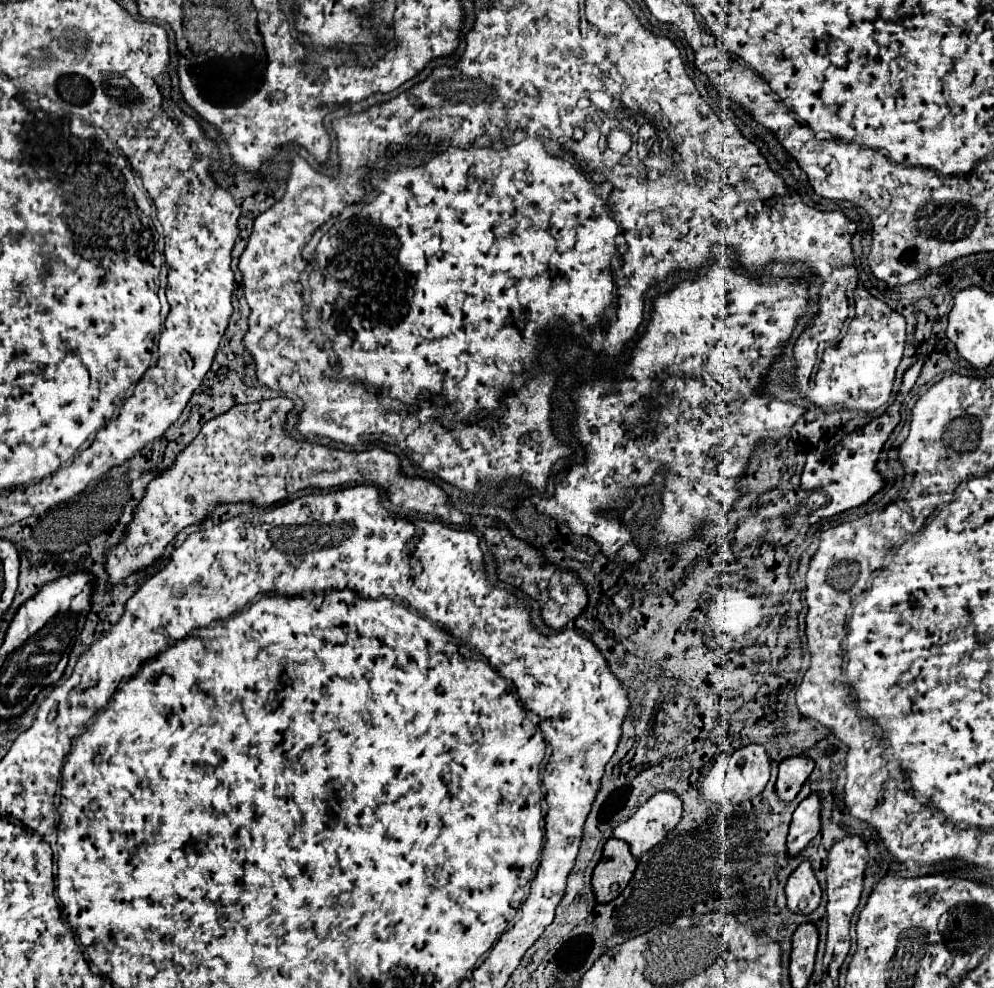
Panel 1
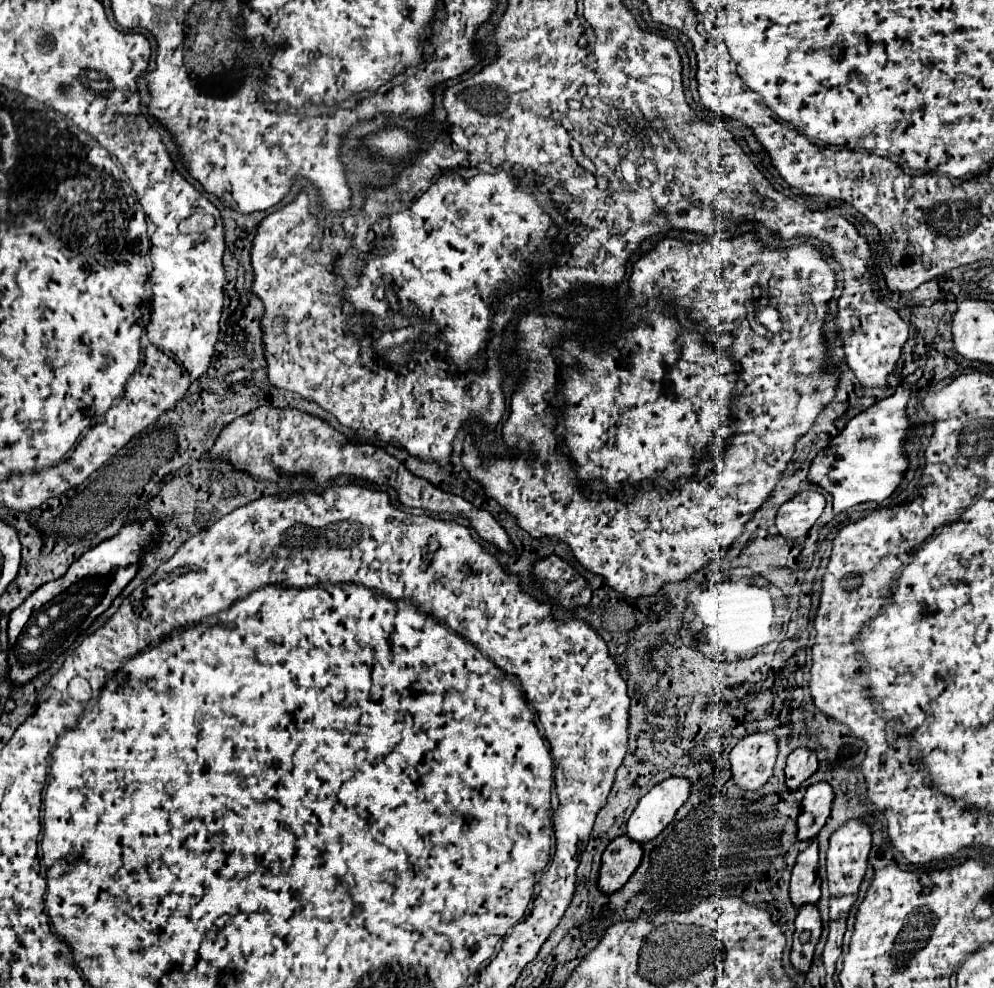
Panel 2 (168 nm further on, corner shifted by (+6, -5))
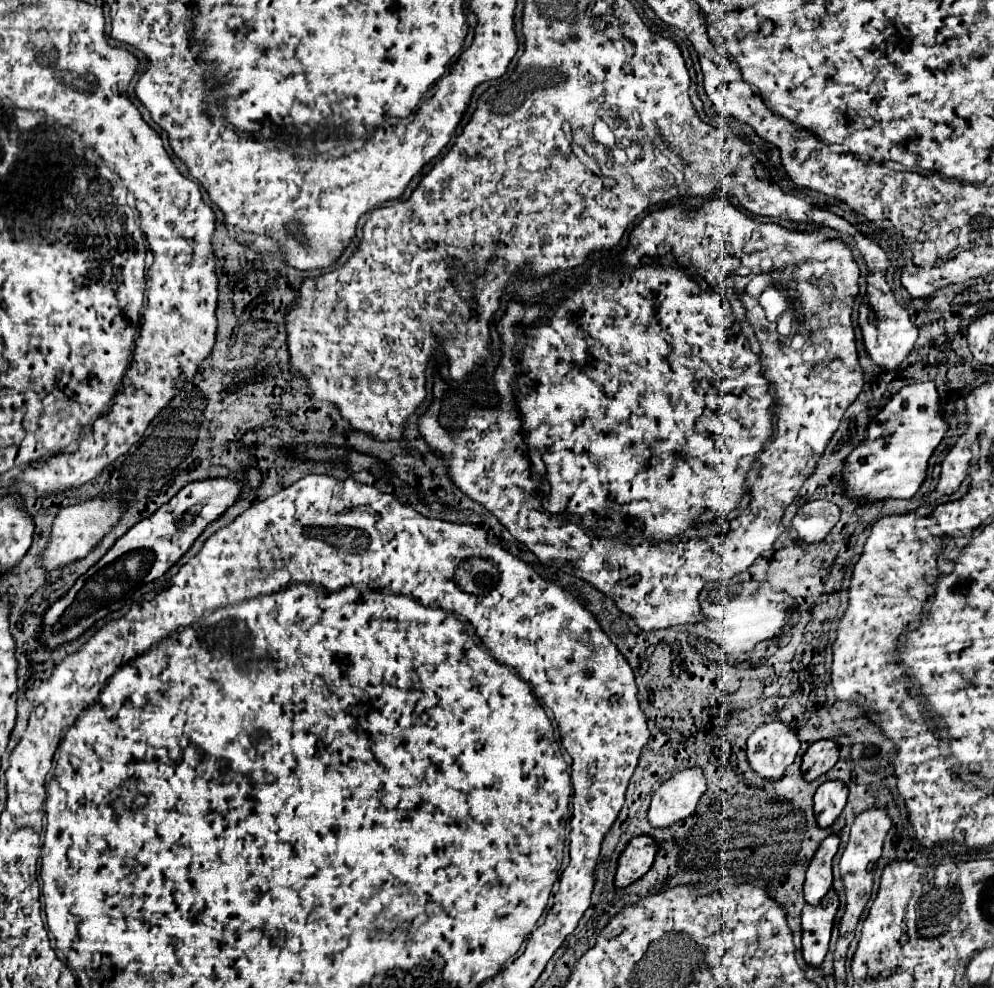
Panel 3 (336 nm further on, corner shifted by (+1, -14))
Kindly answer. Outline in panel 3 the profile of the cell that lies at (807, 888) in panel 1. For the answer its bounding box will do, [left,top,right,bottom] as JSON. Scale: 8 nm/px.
[804,833,840,905]

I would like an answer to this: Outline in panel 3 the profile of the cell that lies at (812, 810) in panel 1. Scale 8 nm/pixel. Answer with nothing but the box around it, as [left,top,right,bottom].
[814,781,848,829]

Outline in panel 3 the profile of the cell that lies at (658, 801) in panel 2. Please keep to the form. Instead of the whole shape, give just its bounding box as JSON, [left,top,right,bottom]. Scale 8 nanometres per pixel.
[648,767,706,829]

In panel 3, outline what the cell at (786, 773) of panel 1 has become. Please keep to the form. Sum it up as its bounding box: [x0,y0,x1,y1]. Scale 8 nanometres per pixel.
[802,741,838,781]

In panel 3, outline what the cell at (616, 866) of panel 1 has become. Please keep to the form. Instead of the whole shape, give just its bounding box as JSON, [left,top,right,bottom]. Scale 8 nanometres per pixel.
[614,835,658,887]

